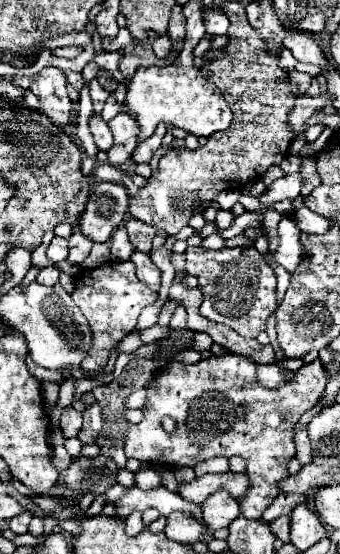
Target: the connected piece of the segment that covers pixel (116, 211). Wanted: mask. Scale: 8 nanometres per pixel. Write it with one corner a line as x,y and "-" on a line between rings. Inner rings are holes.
100,182
92,186
86,212
82,216
80,232
92,242
108,242
112,232
128,216
126,204
130,202
128,192
122,184

